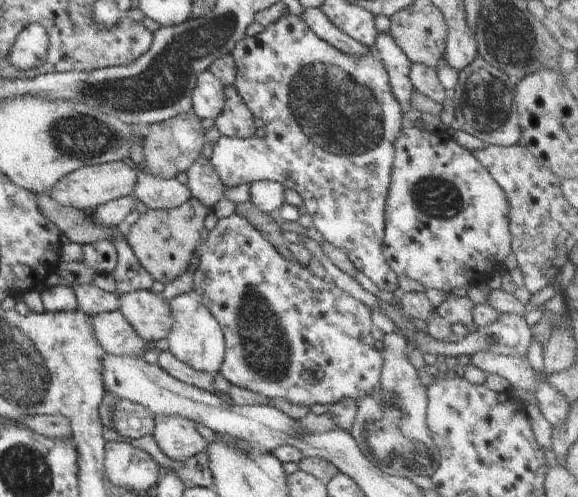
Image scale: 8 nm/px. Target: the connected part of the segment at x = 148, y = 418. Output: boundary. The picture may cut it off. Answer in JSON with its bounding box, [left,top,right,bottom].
[114,398,155,439]

